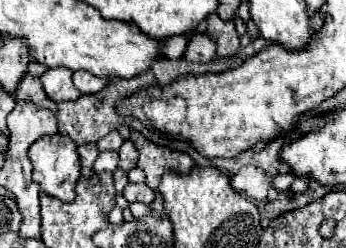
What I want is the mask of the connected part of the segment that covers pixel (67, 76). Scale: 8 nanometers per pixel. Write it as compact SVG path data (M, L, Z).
M46 70L40 76L40 80L44 86L44 92L54 102L68 102L80 96L72 84L72 70Z

